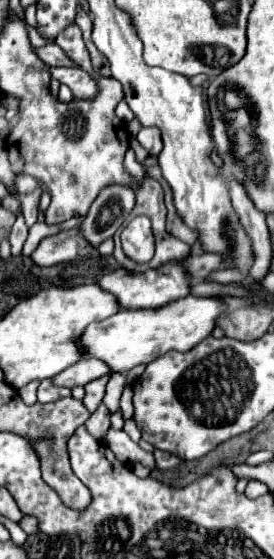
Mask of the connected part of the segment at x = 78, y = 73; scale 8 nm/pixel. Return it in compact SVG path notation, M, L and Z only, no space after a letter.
M51 68L51 76L61 84L67 84L75 98L93 100L97 96L97 82L81 68Z

